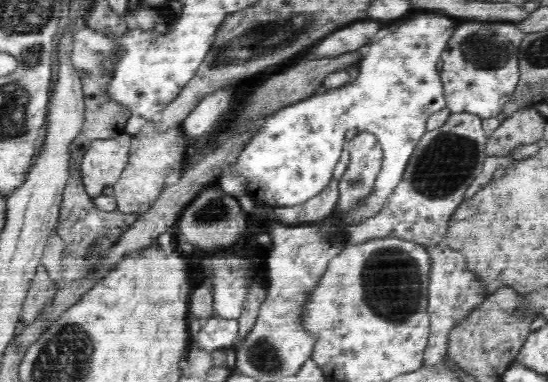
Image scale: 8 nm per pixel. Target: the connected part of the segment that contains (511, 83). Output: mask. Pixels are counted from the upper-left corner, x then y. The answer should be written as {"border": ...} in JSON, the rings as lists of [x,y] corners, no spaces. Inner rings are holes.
{"border":[[[460,20],[441,54],[440,78],[446,107],[452,113],[469,112],[482,119],[497,116],[517,89],[518,50],[525,33],[511,21]]]}

